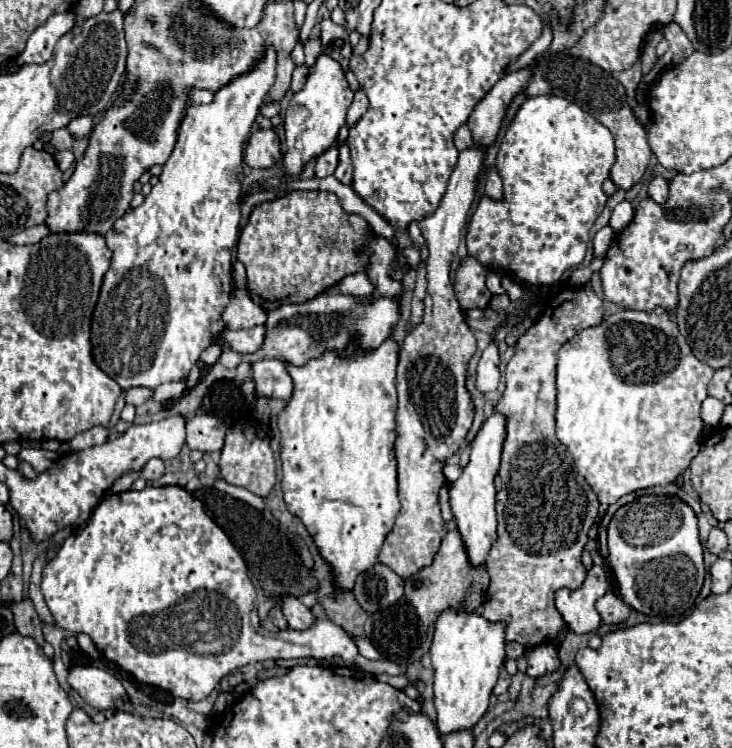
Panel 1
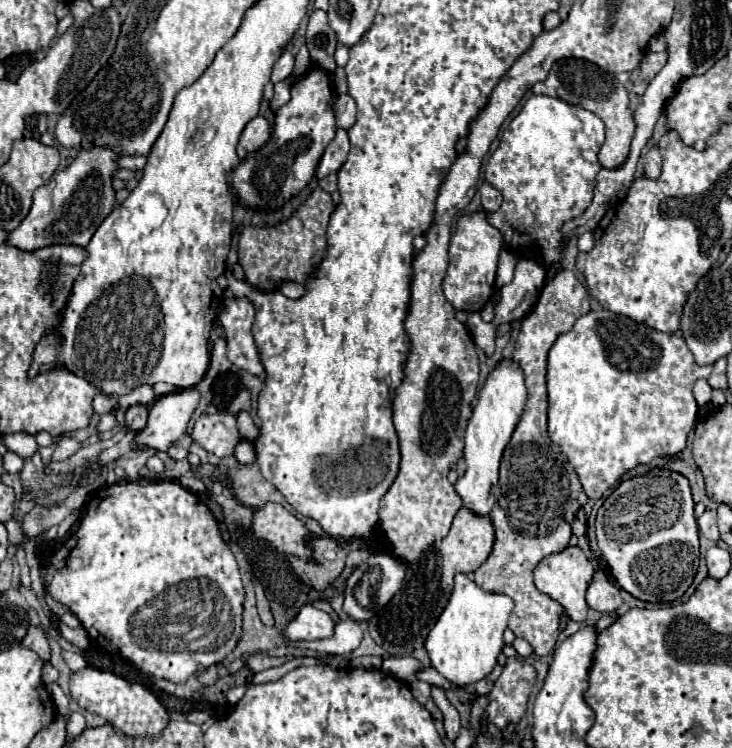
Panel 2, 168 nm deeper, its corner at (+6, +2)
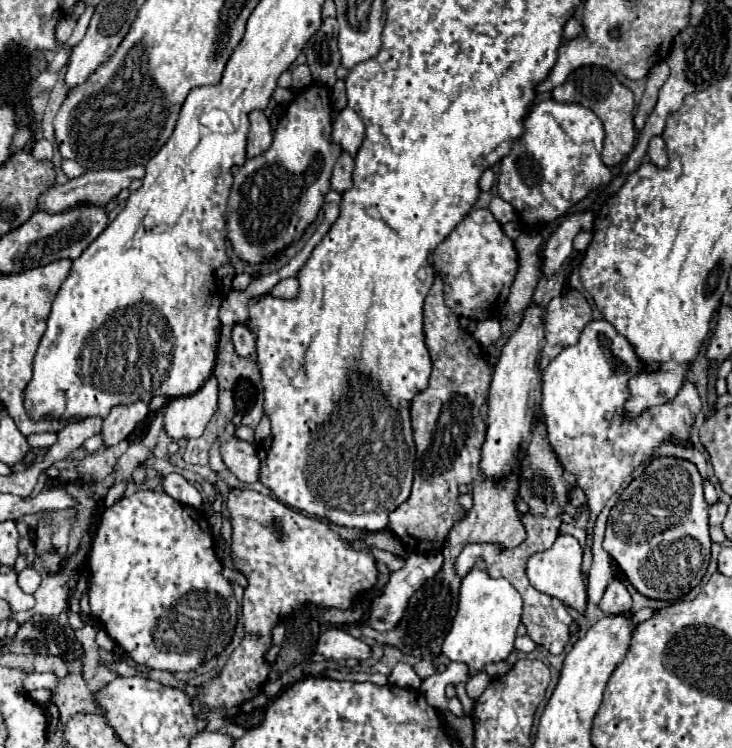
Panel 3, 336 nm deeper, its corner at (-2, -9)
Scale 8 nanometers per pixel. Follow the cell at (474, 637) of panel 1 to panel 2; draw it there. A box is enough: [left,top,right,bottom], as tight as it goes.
[426,574,514,686]

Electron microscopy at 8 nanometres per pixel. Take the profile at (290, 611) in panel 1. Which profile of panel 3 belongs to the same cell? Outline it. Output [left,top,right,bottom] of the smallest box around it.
[316,627,370,661]

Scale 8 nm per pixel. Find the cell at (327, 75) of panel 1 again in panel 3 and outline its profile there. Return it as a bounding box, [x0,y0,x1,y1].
[226,85,342,263]

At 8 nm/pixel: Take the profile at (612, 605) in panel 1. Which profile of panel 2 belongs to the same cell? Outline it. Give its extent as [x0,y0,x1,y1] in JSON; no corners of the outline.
[586,570,622,614]

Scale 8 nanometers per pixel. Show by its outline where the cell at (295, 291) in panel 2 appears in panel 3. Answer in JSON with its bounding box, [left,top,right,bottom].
[270,277,298,299]

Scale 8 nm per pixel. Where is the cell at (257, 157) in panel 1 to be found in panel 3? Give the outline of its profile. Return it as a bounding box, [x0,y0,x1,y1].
[248,111,272,159]

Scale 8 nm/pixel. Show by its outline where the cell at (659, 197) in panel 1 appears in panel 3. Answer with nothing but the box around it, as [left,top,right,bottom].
[648,137,668,169]

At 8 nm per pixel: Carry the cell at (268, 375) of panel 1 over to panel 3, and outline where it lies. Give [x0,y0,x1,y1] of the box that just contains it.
[232,323,256,359]

